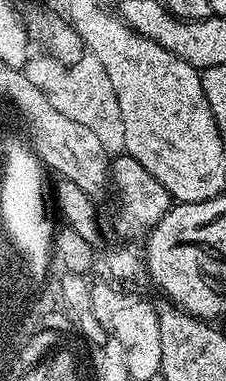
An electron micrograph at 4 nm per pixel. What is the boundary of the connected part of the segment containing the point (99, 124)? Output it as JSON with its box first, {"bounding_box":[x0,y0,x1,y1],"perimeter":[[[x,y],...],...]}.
{"bounding_box":[23,53,126,156],"perimeter":[[[46,53],[34,54],[23,70],[27,81],[35,85],[67,117],[67,121],[76,121],[78,125],[84,125],[86,129],[92,129],[98,135],[99,141],[103,141],[103,149],[110,156],[126,154],[124,143],[123,113],[120,112],[119,99],[116,96],[115,87],[111,83],[111,77],[107,75],[107,69],[97,59],[86,58],[73,66],[61,64]]]}

